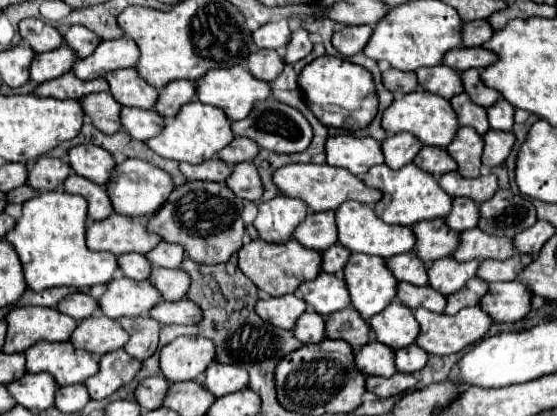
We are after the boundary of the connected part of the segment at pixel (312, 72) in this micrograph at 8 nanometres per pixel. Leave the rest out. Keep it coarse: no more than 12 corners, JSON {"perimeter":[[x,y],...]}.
{"perimeter":[[320,56],[298,82],[328,128],[364,130],[378,114],[364,66]]}

